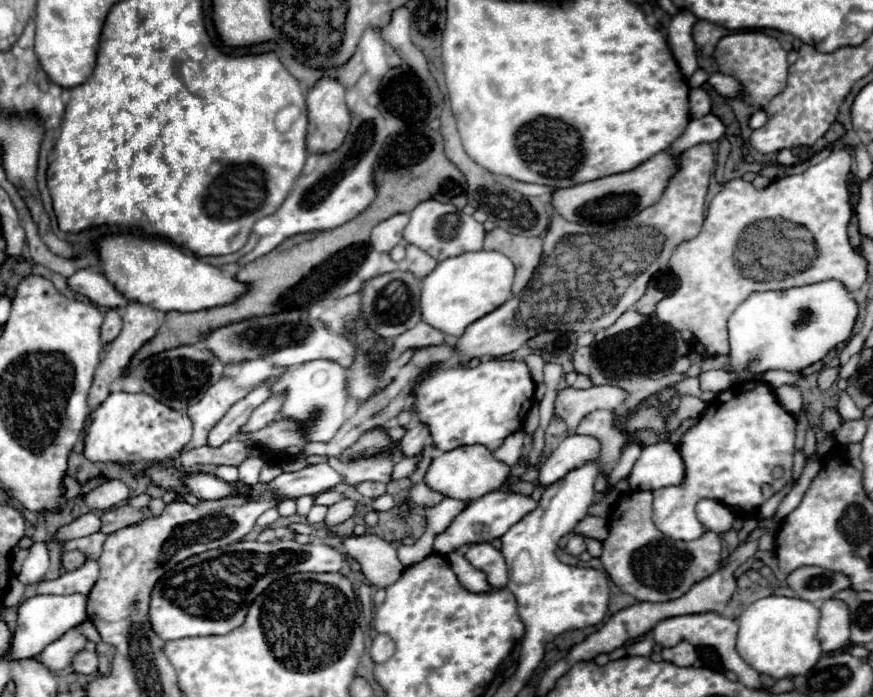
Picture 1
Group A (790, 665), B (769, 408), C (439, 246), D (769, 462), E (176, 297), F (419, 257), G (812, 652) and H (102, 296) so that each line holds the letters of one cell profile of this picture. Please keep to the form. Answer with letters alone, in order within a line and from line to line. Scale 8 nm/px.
A G
B D
C
E
F
H

